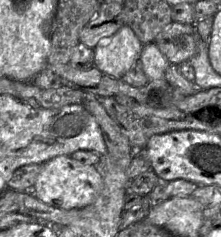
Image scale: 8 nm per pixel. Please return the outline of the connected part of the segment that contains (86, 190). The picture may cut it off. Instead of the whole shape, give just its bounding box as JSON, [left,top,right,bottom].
[32,156,103,210]

